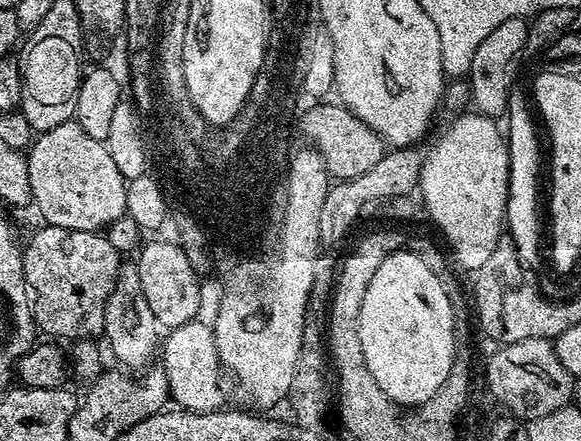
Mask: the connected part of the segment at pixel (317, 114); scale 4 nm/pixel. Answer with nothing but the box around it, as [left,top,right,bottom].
[304,101,387,180]

